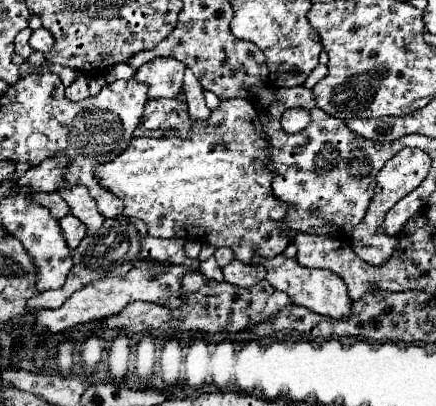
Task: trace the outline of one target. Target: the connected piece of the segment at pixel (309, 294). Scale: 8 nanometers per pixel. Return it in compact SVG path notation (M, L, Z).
M277 255L273 259L259 259L261 265L265 265L267 275L265 279L277 289L277 291L285 291L291 299L291 303L307 307L309 311L317 313L317 315L325 315L325 317L333 317L333 319L341 319L341 317L349 317L353 313L351 309L351 299L347 295L347 287L343 283L343 279L339 275L335 275L329 269L307 269L301 267L299 263L295 263L295 259L289 259L285 255Z

